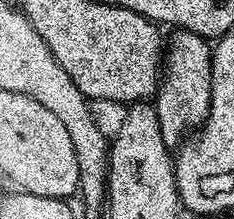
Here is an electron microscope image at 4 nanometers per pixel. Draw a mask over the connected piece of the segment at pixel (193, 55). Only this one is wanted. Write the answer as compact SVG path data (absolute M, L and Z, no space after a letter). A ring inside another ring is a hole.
M186 28L171 31L171 36L164 44L164 71L152 103L156 118L160 122L160 134L172 150L177 149L182 141L205 124L212 102L212 44L200 34Z

